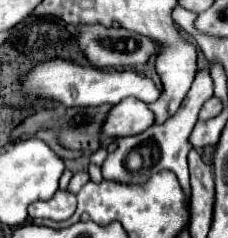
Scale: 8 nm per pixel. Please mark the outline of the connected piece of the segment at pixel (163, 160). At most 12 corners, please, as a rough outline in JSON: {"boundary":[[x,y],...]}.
{"boundary":[[196,74],[178,112],[164,124],[118,138],[104,180],[144,184],[176,174],[190,198],[186,156],[198,110],[212,96]]}

